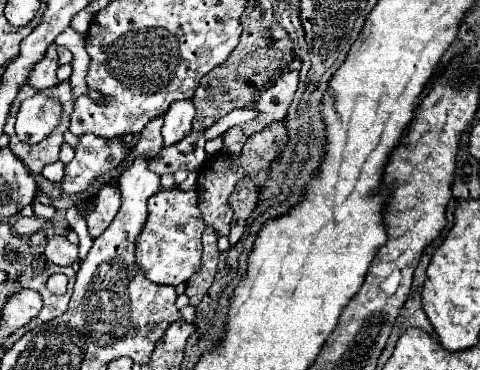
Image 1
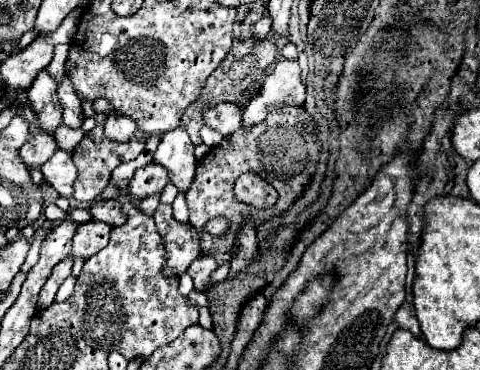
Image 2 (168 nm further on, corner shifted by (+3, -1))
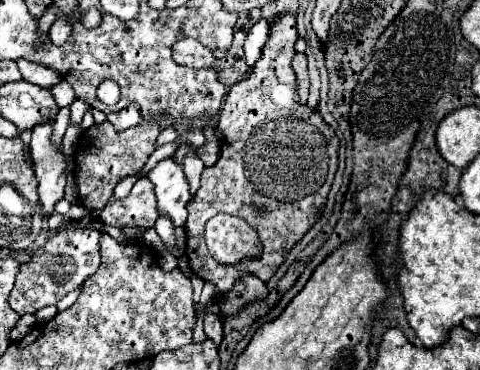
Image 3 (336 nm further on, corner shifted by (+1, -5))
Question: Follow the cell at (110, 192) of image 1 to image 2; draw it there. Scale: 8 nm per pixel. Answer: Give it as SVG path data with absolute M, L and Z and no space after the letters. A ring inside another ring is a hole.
M90 221L80 227L76 227L74 239L72 239L72 253L68 259L88 259L96 255L100 249L108 245L108 235L110 235L110 225L102 221Z

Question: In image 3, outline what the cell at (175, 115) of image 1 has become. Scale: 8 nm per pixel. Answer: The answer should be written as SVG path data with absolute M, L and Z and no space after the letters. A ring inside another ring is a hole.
M166 157L146 177L154 183L158 211L170 215L174 227L184 227L188 215L186 203L190 201L190 185L184 167L176 163L174 157Z

